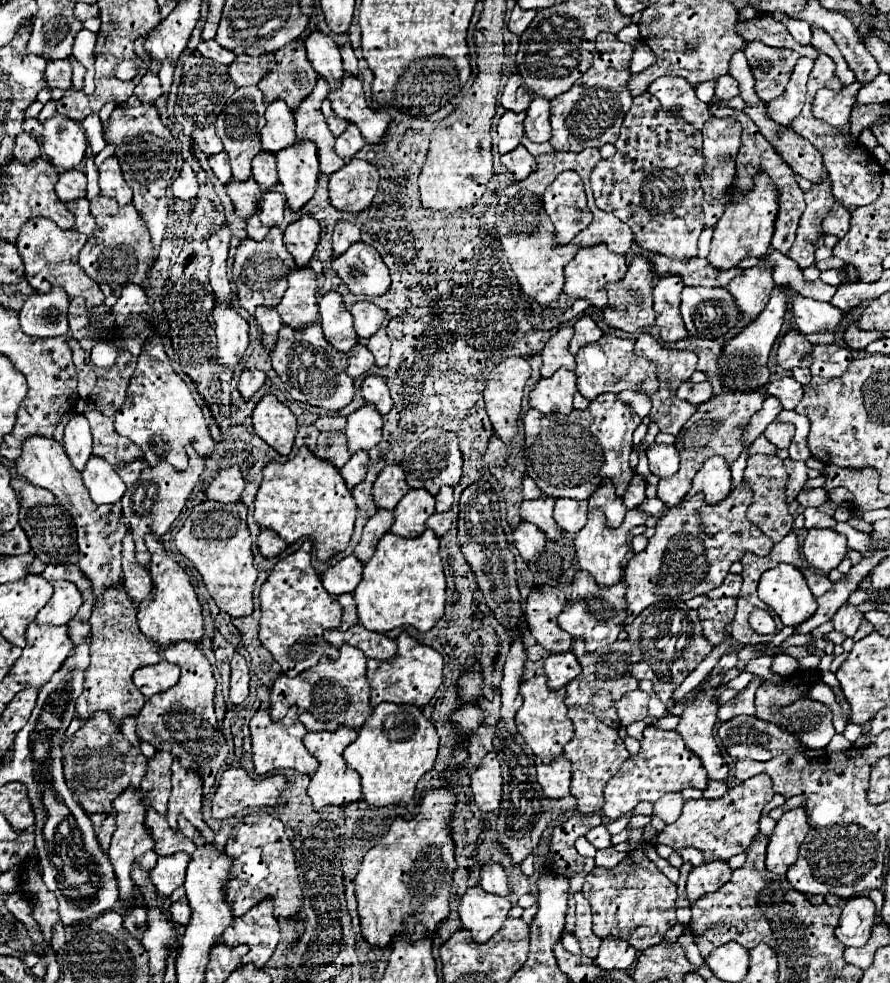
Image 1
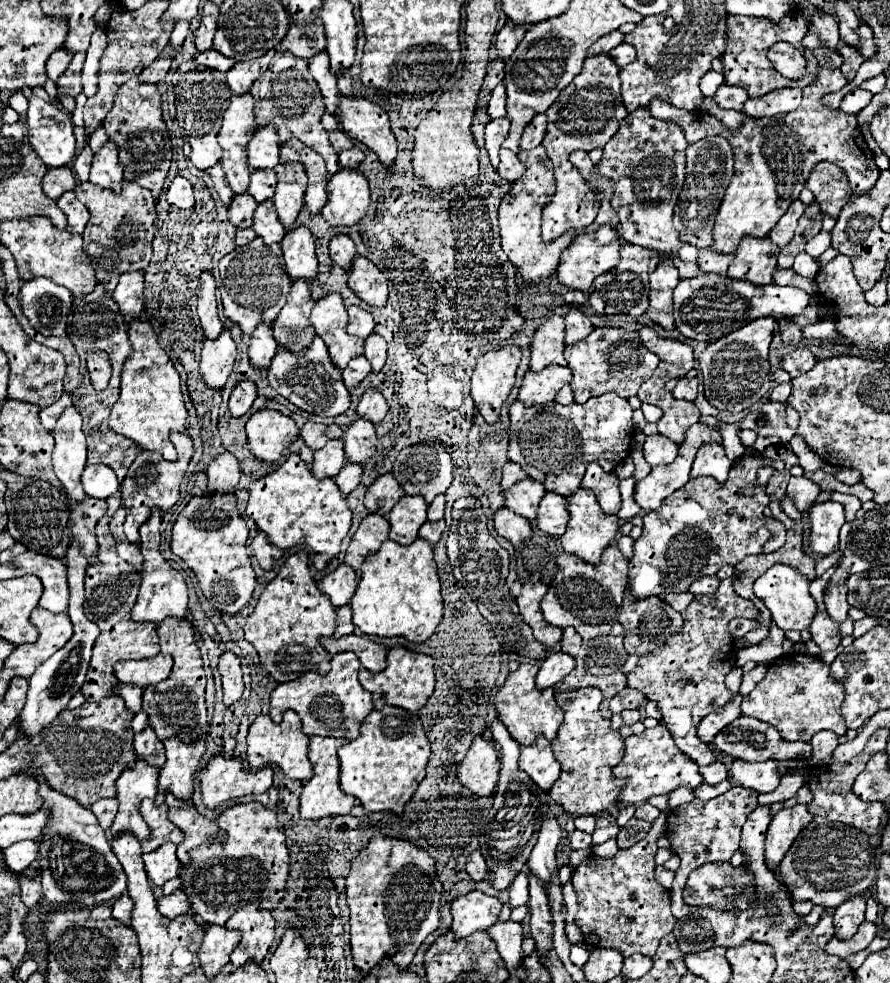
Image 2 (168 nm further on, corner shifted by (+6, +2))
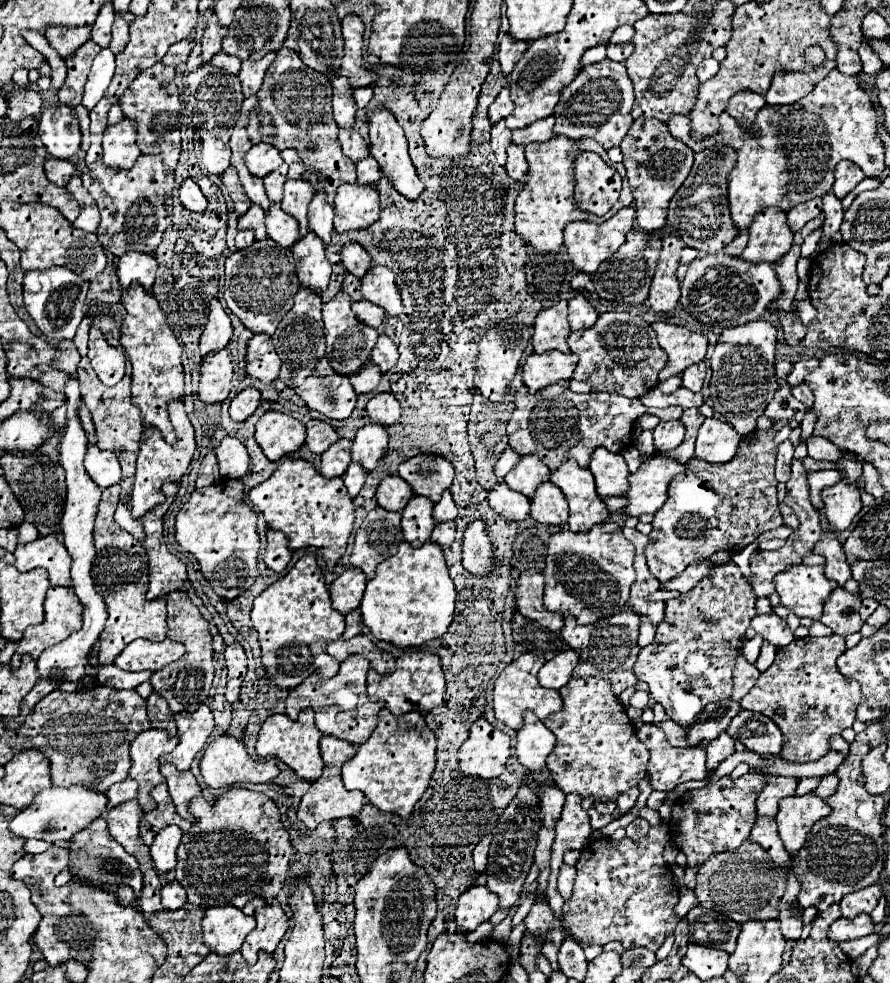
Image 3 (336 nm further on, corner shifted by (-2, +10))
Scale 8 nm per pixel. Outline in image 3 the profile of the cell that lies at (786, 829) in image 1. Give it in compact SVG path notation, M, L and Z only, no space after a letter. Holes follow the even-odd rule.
M815 794L783 798L775 820L785 850L789 854L795 854L803 846L811 826L823 816L827 816L829 812L831 808L825 804L825 800L821 800Z

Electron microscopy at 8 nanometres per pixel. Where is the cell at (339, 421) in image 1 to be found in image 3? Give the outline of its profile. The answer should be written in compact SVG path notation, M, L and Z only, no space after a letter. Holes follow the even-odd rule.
M309 420L307 422L307 448L315 454L323 454L333 442L339 440L339 434L333 426L323 420Z

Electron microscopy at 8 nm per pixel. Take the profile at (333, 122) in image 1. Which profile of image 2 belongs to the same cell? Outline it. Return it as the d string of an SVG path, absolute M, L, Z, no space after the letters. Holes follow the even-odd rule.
M329 126L329 128L333 128L333 130L329 130L329 140L331 140L331 146L333 146L337 152L353 148L351 138L349 138L349 136L347 136L347 134L339 128L339 126Z

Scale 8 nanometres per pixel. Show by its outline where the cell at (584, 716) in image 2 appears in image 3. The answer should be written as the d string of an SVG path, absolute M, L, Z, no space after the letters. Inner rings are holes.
M571 678L561 690L563 698L563 710L551 714L545 720L545 726L557 736L555 750L551 752L547 760L547 770L551 772L551 778L555 780L557 788L561 788L565 794L579 794L581 798L597 798L597 800L615 800L629 788L637 786L639 780L647 772L649 752L645 744L639 742L633 730L633 722L629 720L627 712L623 710L619 698L611 692L611 684L603 678Z

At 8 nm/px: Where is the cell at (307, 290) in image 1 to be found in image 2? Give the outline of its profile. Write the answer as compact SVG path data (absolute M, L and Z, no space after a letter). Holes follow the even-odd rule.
M295 280L291 292L287 294L287 304L273 322L273 336L277 346L289 352L305 352L311 348L315 330L311 326L311 292L307 280Z

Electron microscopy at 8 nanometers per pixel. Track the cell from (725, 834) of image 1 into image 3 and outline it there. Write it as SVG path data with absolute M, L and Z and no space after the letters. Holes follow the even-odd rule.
M747 772L737 780L725 776L715 784L689 790L683 794L683 798L679 796L675 800L669 834L673 844L685 852L687 868L701 866L711 854L735 850L749 838L749 830L755 824L755 800L765 788L763 784L767 784L767 778L771 776L763 772Z

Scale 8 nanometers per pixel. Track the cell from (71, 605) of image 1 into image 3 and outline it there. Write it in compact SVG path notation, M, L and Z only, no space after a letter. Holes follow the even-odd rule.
M41 536L35 542L15 548L15 568L19 572L33 570L37 566L49 572L51 586L71 586L71 556L57 536Z

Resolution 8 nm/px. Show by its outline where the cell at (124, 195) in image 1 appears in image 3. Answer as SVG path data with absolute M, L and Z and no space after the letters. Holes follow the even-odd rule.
M123 120L115 126L107 126L103 132L103 164L109 168L133 168L139 158L135 144L135 126L131 120Z

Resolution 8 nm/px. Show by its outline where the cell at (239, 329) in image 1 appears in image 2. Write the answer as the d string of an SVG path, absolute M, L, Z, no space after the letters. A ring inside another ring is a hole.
M223 330L217 340L205 340L199 372L209 388L221 390L225 386L227 376L233 370L235 356L237 356L237 348L227 330Z

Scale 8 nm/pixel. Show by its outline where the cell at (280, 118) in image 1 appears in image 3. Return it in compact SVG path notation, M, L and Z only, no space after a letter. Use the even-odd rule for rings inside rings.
M259 142L255 144L247 156L245 156L245 164L249 168L251 174L263 178L267 176L269 172L273 172L275 168L279 168L283 164L283 158L281 158L281 152L273 146L273 144L267 144L267 142Z

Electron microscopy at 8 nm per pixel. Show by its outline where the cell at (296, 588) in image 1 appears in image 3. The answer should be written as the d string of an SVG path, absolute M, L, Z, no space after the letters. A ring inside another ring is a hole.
M305 554L297 564L269 588L265 588L253 602L253 628L259 632L261 660L267 676L279 688L295 688L309 674L315 672L313 656L325 652L331 640L341 638L345 630L345 616L331 606L325 578L317 566L315 554Z

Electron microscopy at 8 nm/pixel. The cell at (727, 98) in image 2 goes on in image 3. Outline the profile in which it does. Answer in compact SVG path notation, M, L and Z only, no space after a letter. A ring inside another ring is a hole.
M741 90L729 98L725 112L737 118L743 124L743 128L749 128L749 124L755 118L755 112L763 106L765 106L765 98L761 94L751 90Z

